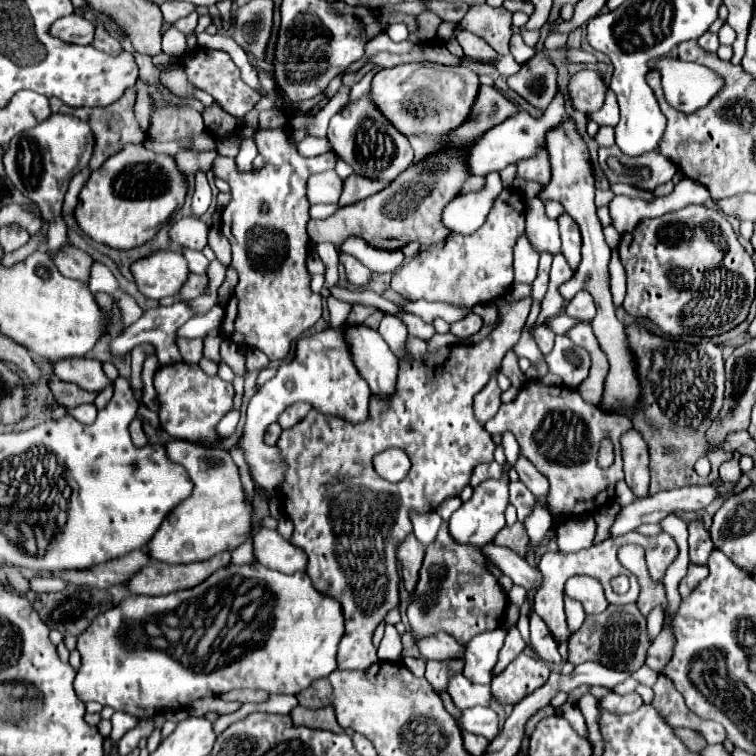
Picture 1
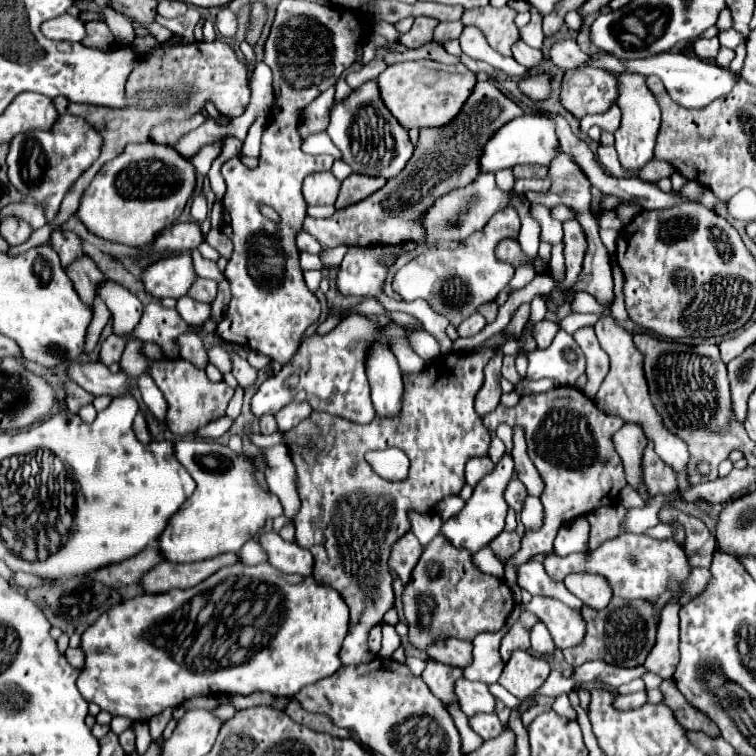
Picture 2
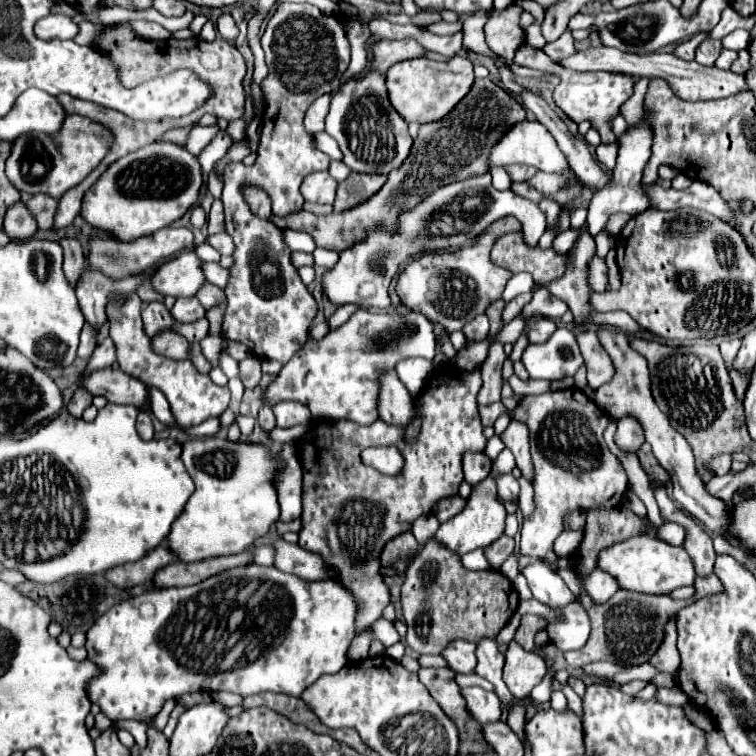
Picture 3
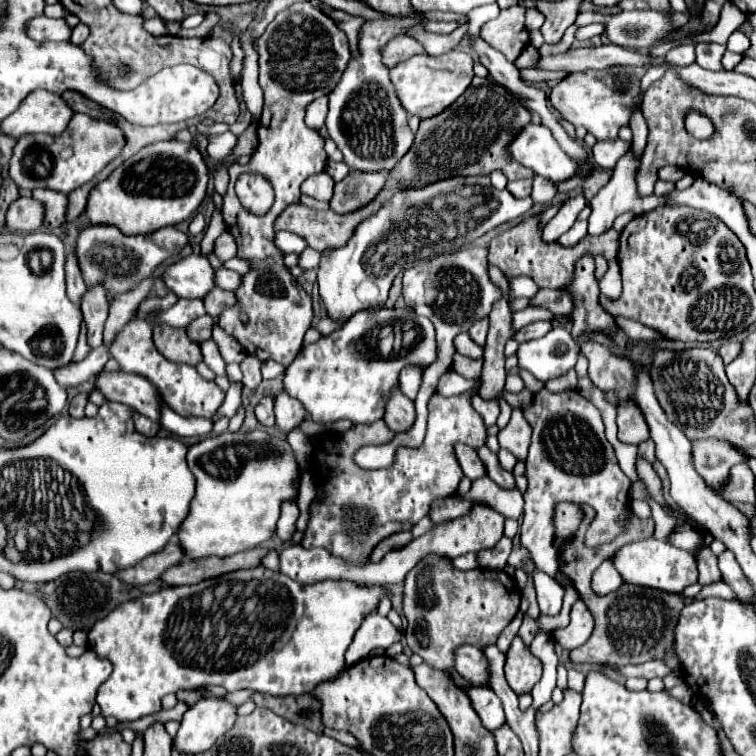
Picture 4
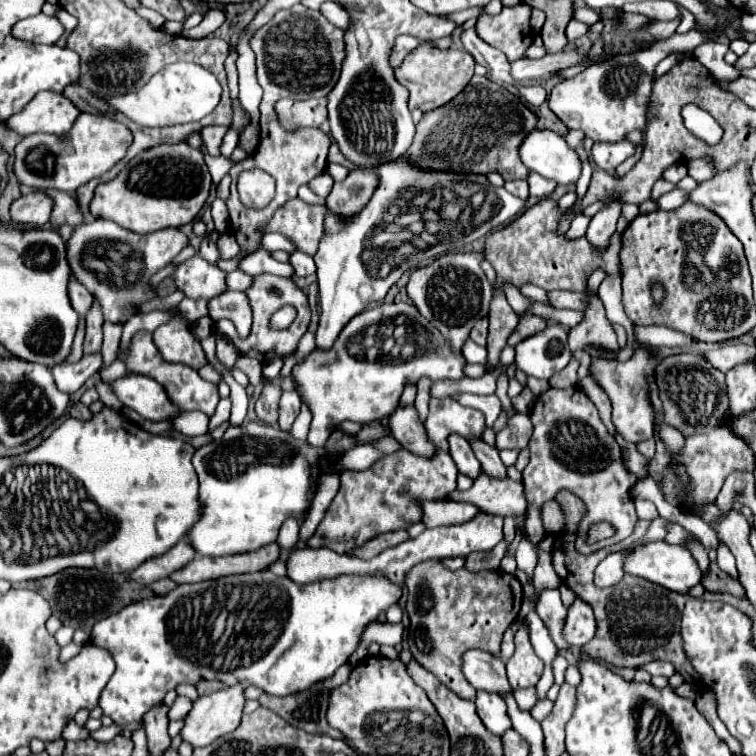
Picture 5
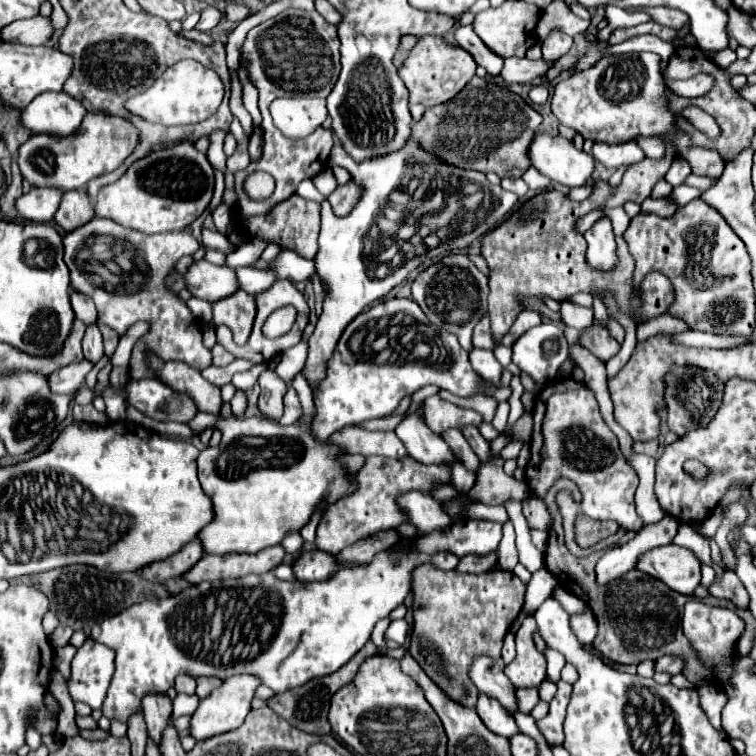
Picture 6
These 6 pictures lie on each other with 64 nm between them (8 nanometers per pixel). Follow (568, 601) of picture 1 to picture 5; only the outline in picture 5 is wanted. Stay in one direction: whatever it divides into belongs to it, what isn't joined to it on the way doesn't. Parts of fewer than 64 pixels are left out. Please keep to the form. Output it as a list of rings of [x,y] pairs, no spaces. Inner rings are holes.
[[[546,590],[540,598],[540,604],[536,606],[536,614],[542,618],[544,626],[550,632],[552,642],[556,644],[558,650],[570,650],[570,644],[566,642],[562,628],[564,628],[564,618],[566,618],[566,608],[560,600],[560,592],[558,590]]]

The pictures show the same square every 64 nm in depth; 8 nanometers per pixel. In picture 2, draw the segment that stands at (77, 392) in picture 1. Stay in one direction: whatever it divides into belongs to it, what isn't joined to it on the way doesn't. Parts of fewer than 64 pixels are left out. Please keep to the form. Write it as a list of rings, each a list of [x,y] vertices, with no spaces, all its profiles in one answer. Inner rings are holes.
[[[68,382],[66,384],[66,406],[72,414],[78,414],[78,410],[86,404],[92,404],[94,396],[90,392],[86,392],[84,388],[80,388],[76,382]]]

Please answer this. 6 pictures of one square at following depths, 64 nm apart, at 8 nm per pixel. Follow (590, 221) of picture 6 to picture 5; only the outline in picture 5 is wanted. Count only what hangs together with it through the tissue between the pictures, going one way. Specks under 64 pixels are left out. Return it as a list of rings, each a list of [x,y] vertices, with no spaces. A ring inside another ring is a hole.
[[[578,214],[578,216],[572,220],[572,224],[570,224],[568,232],[566,232],[566,238],[574,240],[574,238],[580,238],[580,236],[584,236],[584,232],[586,232],[588,224],[590,224],[590,216]]]

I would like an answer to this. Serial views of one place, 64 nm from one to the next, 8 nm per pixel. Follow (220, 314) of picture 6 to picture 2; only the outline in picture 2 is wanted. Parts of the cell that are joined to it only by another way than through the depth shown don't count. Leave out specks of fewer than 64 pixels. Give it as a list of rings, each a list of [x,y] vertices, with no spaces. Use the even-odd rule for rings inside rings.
[[[196,278],[194,286],[190,288],[190,296],[198,302],[208,302],[210,304],[216,298],[216,286],[218,286],[216,282],[210,282],[206,278]]]

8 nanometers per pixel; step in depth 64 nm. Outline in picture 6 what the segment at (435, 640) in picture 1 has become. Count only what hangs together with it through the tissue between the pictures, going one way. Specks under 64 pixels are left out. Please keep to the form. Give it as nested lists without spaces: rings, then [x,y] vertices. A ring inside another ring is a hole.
[[[474,658],[474,666],[470,668],[470,678],[476,684],[476,688],[490,696],[496,698],[510,716],[518,712],[518,700],[516,700],[516,688],[504,674],[504,662],[492,660],[492,658]]]

